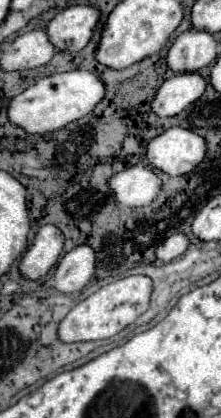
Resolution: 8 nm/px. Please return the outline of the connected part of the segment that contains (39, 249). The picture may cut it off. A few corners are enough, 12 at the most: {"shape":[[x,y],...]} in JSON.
{"shape":[[54,225],[36,231],[18,269],[40,279],[58,261],[64,235]]}

